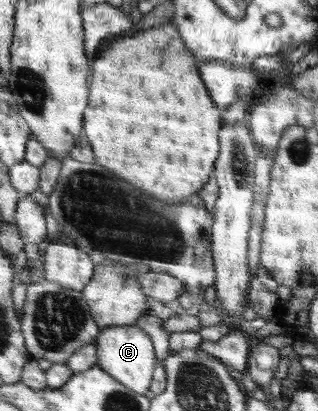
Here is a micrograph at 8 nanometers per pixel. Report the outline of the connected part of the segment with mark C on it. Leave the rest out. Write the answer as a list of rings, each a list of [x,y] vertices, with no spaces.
[[[122,325],[103,327],[95,340],[97,365],[108,372],[110,376],[126,385],[134,392],[146,394],[152,382],[152,370],[154,370],[154,350],[150,336],[138,325]]]

